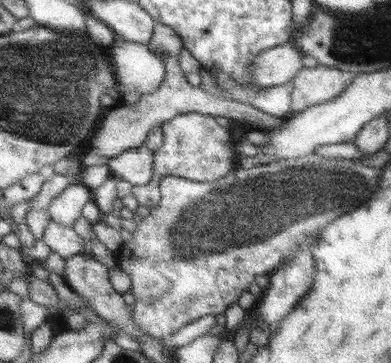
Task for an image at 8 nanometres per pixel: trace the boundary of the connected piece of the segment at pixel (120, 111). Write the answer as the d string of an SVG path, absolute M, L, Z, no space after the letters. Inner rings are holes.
M157 23L154 26L147 45L154 52L154 55L157 55L164 62L164 79L156 91L142 94L137 103L123 103L110 108L109 112L105 114L104 119L100 122L100 129L96 130L96 135L88 143L86 150L97 152L99 155L103 155L109 159L116 157L124 153L124 151L140 147L148 139L148 133L154 127L160 127L163 123L170 121L177 115L182 115L189 111L212 117L224 116L230 120L247 122L252 124L256 129L265 131L278 129L285 125L286 119L260 111L260 109L256 109L252 104L210 94L210 92L203 90L200 85L192 86L186 80L186 73L180 68L180 61L178 60L178 55L180 55L180 51L183 48L182 38L171 27Z

